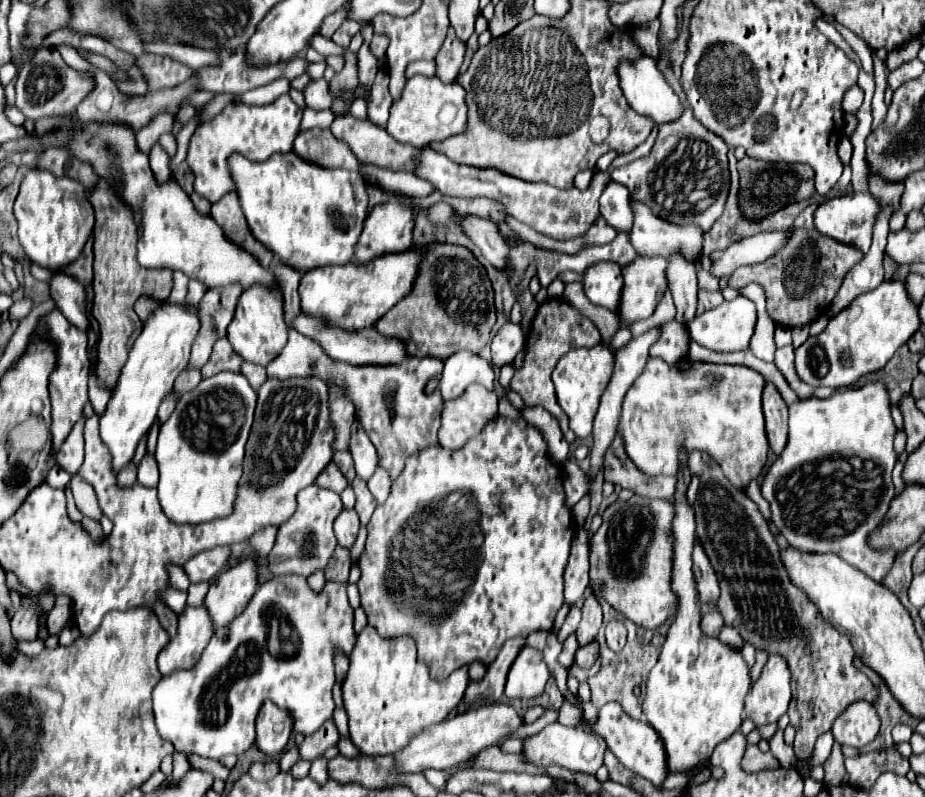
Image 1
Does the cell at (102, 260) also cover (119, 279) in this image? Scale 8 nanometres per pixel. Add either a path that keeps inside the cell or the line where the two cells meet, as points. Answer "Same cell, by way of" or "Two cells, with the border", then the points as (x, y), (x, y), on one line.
Same cell, by way of (113, 260)

